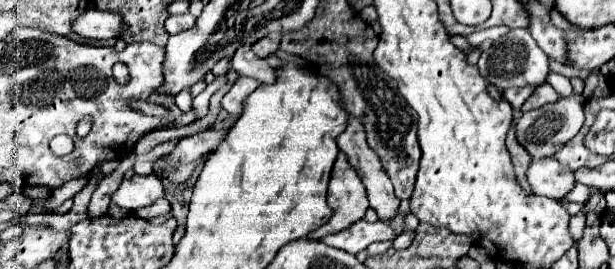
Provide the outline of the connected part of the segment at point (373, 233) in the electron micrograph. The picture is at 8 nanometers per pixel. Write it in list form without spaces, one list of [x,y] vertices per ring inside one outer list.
[[[365,219],[353,223],[349,229],[335,233],[335,235],[327,235],[321,241],[329,247],[335,249],[343,249],[347,253],[359,253],[363,249],[367,249],[371,243],[375,241],[393,241],[397,237],[395,229],[389,225],[389,221],[375,221],[375,223],[367,223]]]

